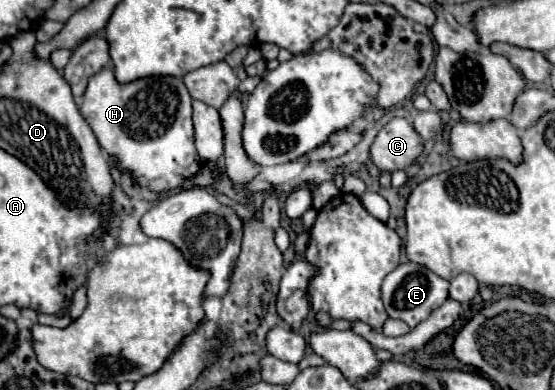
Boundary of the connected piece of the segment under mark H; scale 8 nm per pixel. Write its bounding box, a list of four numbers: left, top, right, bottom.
[79,65,203,193]

